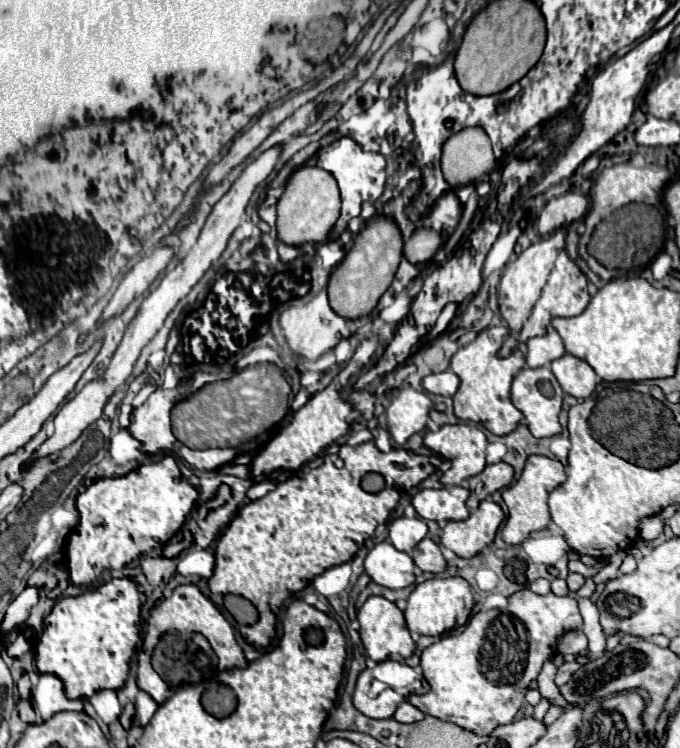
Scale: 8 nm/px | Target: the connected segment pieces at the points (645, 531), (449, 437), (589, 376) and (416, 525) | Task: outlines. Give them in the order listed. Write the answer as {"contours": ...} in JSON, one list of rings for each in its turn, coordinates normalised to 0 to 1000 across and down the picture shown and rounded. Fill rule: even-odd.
{"contours":[[[[954,690],[946,693],[940,701],[940,717],[943,722],[963,722],[975,711],[975,695],[972,690]]],[[[669,567],[669,570],[649,570],[643,578],[628,578],[625,583],[625,596],[637,604],[643,604],[646,610],[663,615],[663,628],[657,628],[654,636],[666,634],[666,650],[675,650],[681,642],[701,636],[710,626],[713,626],[713,594],[716,586],[713,580],[696,570],[696,567]],[[628,583],[637,583],[634,591],[628,591]]],[[[831,473],[819,481],[813,481],[810,495],[813,495],[822,516],[828,519],[828,524],[834,524],[846,532],[866,532],[881,513],[881,505],[872,497],[872,492],[863,484],[846,479],[840,473]]],[[[584,693],[572,701],[572,725],[590,735],[604,738],[628,717],[628,701],[619,693]]]]}

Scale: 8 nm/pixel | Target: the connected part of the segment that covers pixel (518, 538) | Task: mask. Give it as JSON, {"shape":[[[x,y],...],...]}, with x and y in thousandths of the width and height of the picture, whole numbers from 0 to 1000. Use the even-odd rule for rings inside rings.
{"shape":[[[778,610],[775,620],[769,626],[769,634],[757,647],[740,655],[740,668],[749,679],[746,698],[737,709],[737,717],[743,727],[766,727],[781,711],[804,706],[810,690],[807,690],[807,676],[804,676],[804,663],[810,655],[816,655],[822,647],[831,644],[831,626],[822,615],[804,612],[804,610]]]}

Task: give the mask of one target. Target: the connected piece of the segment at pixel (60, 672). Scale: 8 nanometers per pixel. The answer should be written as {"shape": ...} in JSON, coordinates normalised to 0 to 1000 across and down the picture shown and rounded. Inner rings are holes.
{"shape":[[[190,773],[163,775],[137,791],[128,791],[128,794],[119,794],[110,799],[101,797],[101,799],[84,802],[75,821],[66,826],[63,850],[51,869],[54,896],[60,901],[81,901],[93,912],[99,933],[107,933],[107,936],[131,933],[131,930],[137,930],[137,925],[146,925],[154,920],[175,922],[187,909],[190,882],[193,882],[196,866],[204,856],[204,834],[207,834],[204,813],[207,813],[207,802],[204,802],[201,781]]]}

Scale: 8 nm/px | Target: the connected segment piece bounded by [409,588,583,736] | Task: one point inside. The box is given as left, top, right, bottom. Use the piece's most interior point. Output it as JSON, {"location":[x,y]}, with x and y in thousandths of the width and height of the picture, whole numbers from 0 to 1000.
{"location":[703,905]}

